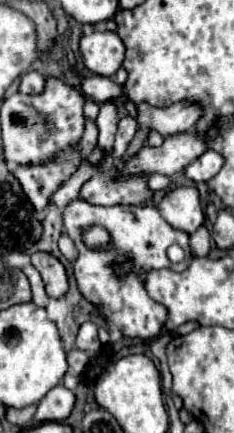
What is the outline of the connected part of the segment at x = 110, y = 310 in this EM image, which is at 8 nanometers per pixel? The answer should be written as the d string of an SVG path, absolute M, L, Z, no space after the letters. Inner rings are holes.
M74 200L66 206L64 228L66 228L66 234L74 240L76 248L78 248L78 260L74 262L74 276L76 276L82 296L88 302L100 306L102 314L112 318L112 322L116 326L120 326L120 332L124 336L140 338L140 340L156 338L168 316L168 310L162 304L148 298L148 292L144 290L144 284L140 282L136 273L140 273L142 270L170 268L170 266L178 271L184 271L192 262L188 234L172 228L154 206L108 206L106 208L106 206L88 204L84 200ZM90 224L104 226L112 234L112 244L114 244L112 250L92 252L84 246L82 232ZM172 244L182 246L182 250L186 252L186 260L181 265L172 264L166 256L166 248ZM120 272L128 272L128 274L120 274ZM148 316L150 316L150 320L148 320ZM130 322L132 322L132 326L128 326Z

